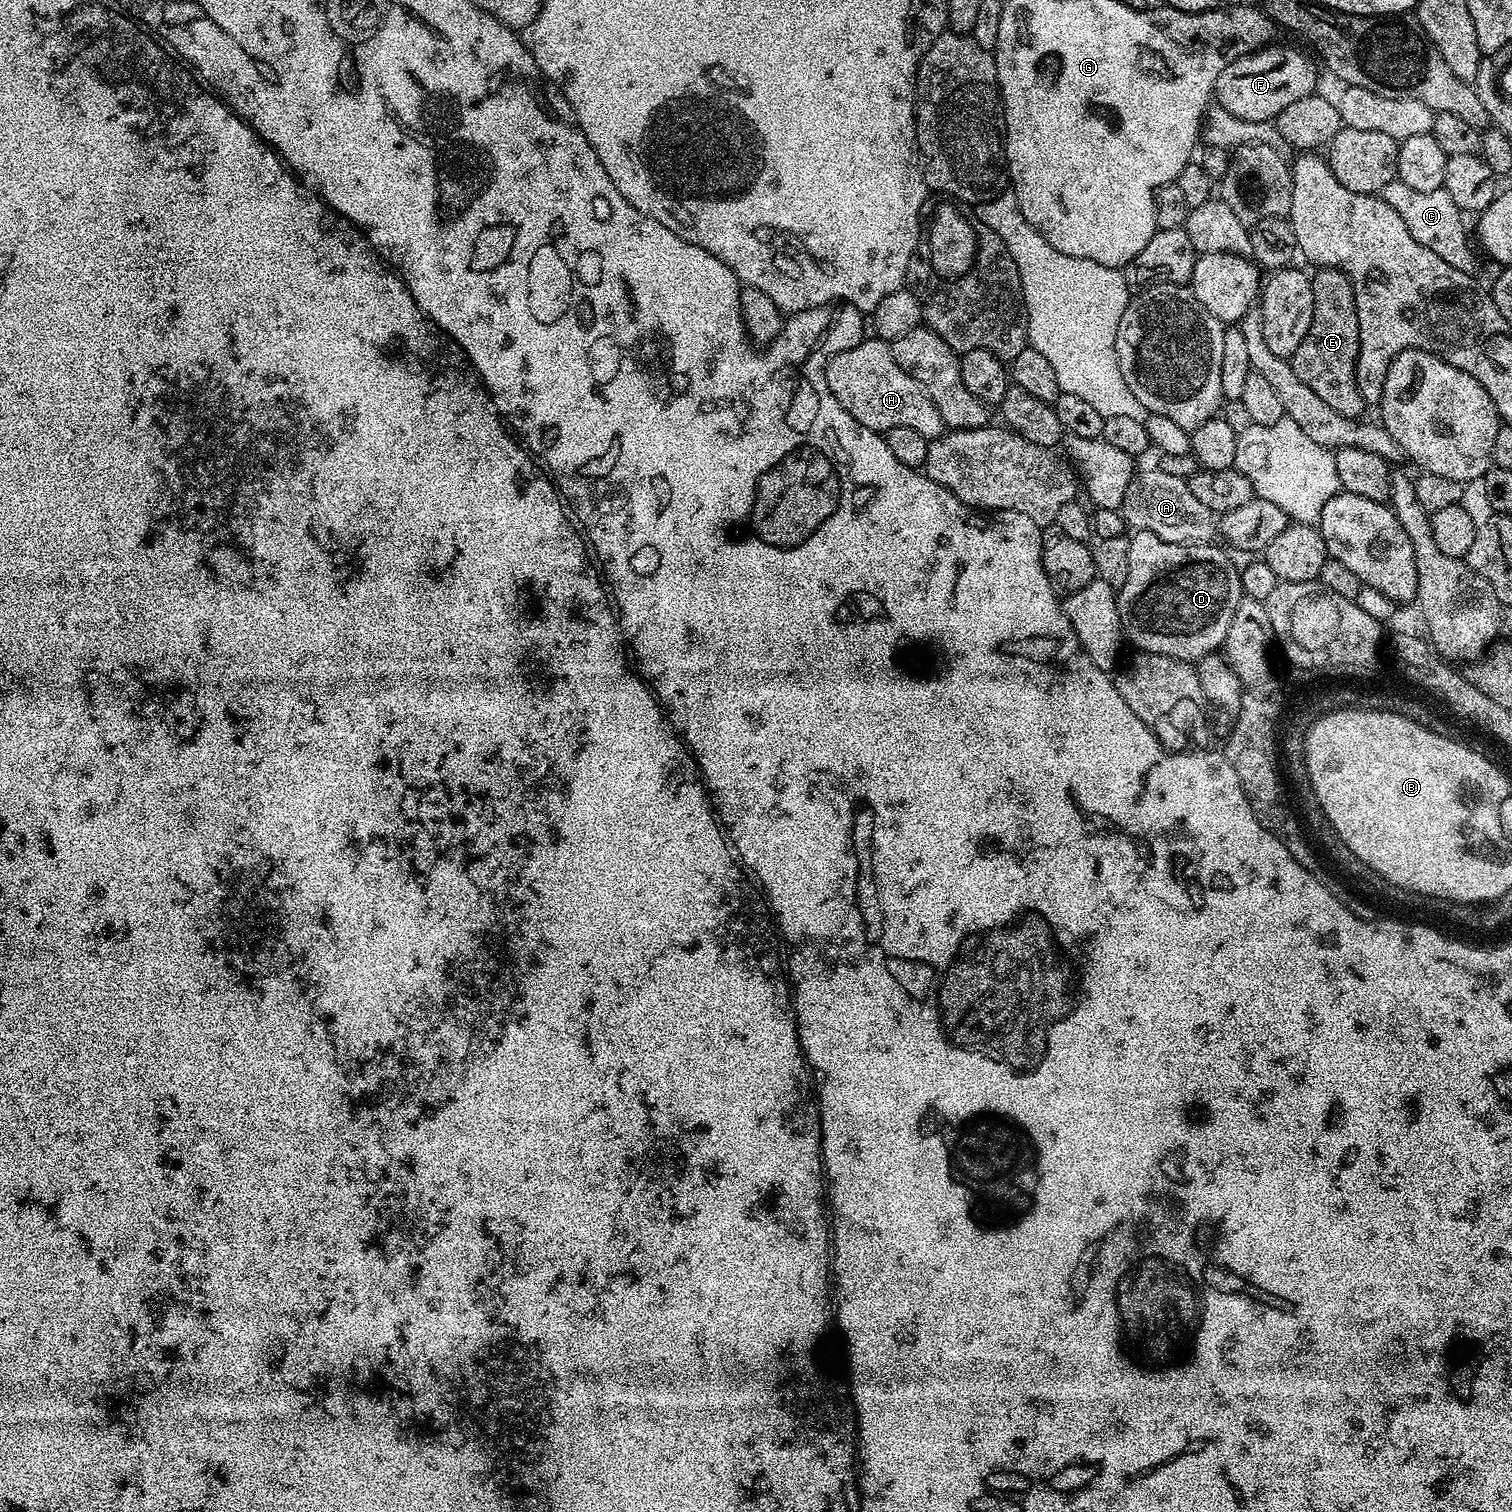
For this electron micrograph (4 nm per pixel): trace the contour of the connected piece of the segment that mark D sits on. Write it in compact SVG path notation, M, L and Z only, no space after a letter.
M1133 531L1130 536L1130 550L1128 551L1128 565L1130 574L1126 574L1126 582L1118 589L1116 594L1116 605L1120 621L1124 627L1124 634L1129 645L1133 644L1136 650L1140 652L1153 652L1154 654L1166 654L1175 660L1187 660L1195 662L1201 660L1203 656L1211 656L1223 645L1226 638L1226 632L1230 628L1231 619L1234 618L1234 612L1244 596L1244 591L1240 585L1240 568L1232 565L1232 560L1223 552L1223 547L1216 548L1215 543L1211 544L1179 544L1178 542L1166 542L1158 538L1158 534L1149 532Z

